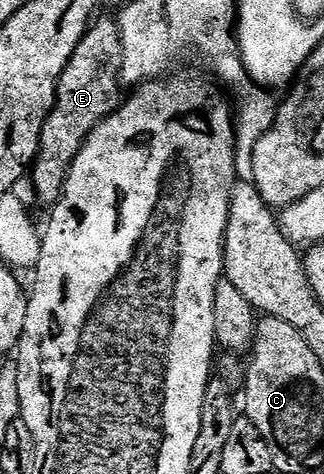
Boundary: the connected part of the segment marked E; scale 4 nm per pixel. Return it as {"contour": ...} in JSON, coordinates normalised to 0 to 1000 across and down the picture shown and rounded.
{"contour":[[[293,42],[247,82],[210,141],[198,141],[185,158],[179,198],[130,270],[117,329],[99,350],[99,380],[130,432],[160,437],[191,418],[204,373],[247,310],[265,300],[265,287],[364,230],[383,205],[373,152],[377,68],[364,61],[361,42]]]}

